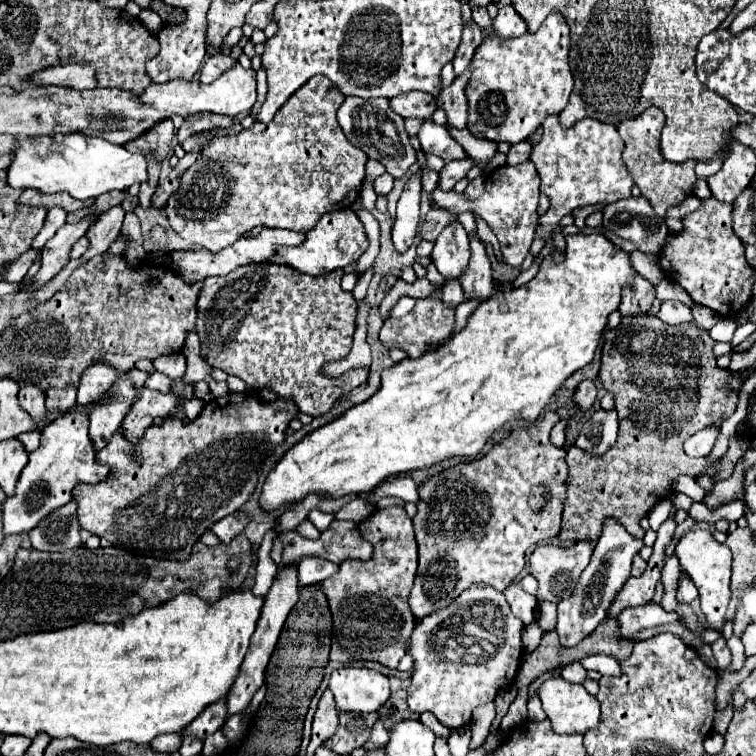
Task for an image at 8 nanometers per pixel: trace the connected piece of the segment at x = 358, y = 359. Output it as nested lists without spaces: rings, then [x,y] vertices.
[[[361,300],[359,302],[359,312],[357,312],[357,328],[355,328],[355,342],[353,342],[353,350],[349,352],[349,356],[341,362],[333,362],[333,366],[325,366],[323,372],[327,372],[329,376],[339,376],[345,370],[351,368],[365,368],[371,364],[371,350],[367,344],[367,318],[371,314],[371,306]]]

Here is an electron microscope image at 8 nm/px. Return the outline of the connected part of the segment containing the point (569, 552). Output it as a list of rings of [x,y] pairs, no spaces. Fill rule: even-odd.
[[[577,540],[573,546],[553,546],[553,544],[537,546],[533,550],[533,554],[529,556],[531,574],[539,582],[537,598],[539,600],[549,600],[549,602],[555,602],[555,604],[559,604],[561,600],[567,600],[573,594],[573,590],[575,590],[575,586],[579,582],[581,572],[589,564],[591,550],[593,550],[591,548],[591,540]]]

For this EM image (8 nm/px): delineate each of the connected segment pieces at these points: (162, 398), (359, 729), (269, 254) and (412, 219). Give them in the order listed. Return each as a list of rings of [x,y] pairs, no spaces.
[[[145,388],[141,398],[131,406],[129,414],[125,416],[123,428],[127,430],[127,434],[131,434],[131,438],[139,438],[139,434],[143,434],[145,428],[155,424],[157,418],[169,418],[173,410],[179,410],[185,418],[193,420],[203,410],[203,402],[197,398],[185,400],[175,392],[163,394]]]
[[[339,712],[339,728],[325,742],[337,754],[351,754],[355,748],[363,746],[369,740],[373,722],[377,720],[377,712]]]
[[[265,228],[263,234],[255,236],[255,238],[241,238],[239,242],[227,246],[225,250],[213,254],[213,252],[193,252],[193,250],[187,250],[187,252],[173,252],[171,258],[167,260],[167,266],[179,270],[183,274],[183,278],[187,278],[187,282],[197,282],[197,280],[203,280],[203,278],[209,278],[209,276],[225,276],[227,272],[235,270],[237,266],[243,266],[247,262],[265,262],[269,258],[273,258],[275,254],[275,246],[295,246],[299,242],[303,242],[305,234],[295,234],[291,230],[275,230],[275,228]]]
[[[419,168],[413,172],[407,182],[405,190],[397,202],[397,214],[395,214],[395,226],[393,226],[393,244],[399,252],[405,252],[415,238],[417,224],[419,224],[419,204],[421,204],[421,192],[423,192],[423,170]]]

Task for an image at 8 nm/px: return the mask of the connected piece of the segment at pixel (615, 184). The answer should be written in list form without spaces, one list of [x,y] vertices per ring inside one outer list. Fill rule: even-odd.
[[[549,116],[543,122],[543,136],[531,152],[531,160],[541,176],[541,190],[551,200],[549,210],[539,216],[535,238],[541,238],[545,244],[553,242],[553,234],[561,218],[571,214],[575,208],[605,206],[629,198],[633,180],[623,166],[621,152],[623,140],[613,124],[583,118],[571,128],[561,128],[559,116]]]

